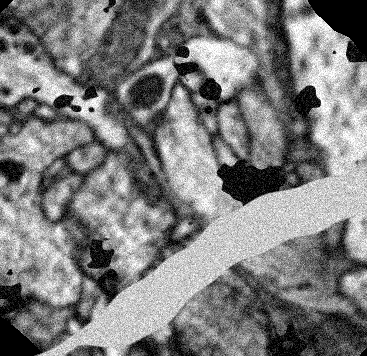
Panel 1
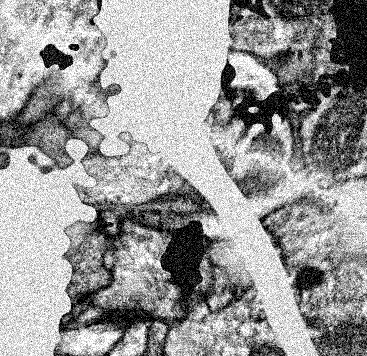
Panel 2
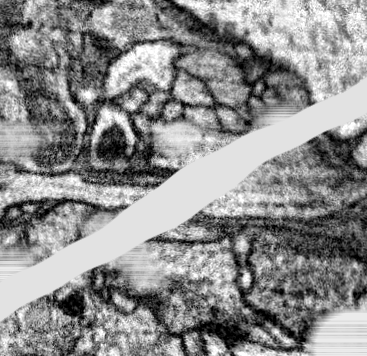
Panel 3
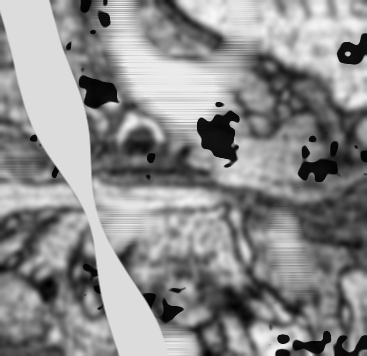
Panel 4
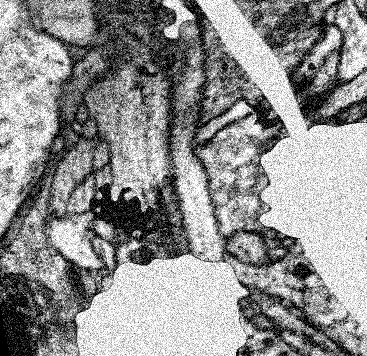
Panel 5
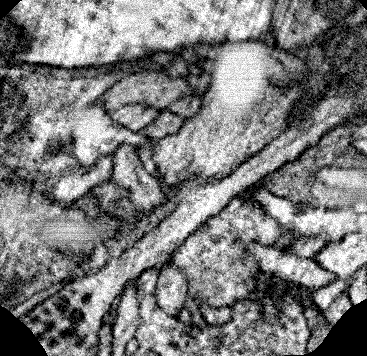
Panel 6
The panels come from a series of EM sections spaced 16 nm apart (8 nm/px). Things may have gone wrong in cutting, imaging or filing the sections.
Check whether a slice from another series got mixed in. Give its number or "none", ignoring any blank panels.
none

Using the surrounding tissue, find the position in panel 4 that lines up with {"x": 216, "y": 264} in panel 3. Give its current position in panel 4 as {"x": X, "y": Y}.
{"x": 216, "y": 233}

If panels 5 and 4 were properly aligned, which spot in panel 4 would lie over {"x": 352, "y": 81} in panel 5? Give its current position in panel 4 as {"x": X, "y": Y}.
{"x": 245, "y": 333}

